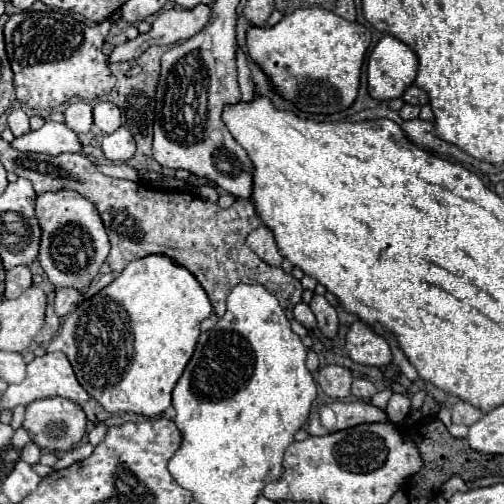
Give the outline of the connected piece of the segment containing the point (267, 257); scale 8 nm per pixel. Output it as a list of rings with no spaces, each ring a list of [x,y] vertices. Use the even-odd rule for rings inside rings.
[[[265,225],[257,227],[253,233],[247,235],[247,247],[251,251],[255,251],[267,265],[279,267],[283,261],[283,257],[279,255],[279,249],[275,245],[275,237]]]

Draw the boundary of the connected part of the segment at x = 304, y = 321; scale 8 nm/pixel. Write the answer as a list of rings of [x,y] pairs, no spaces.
[[[299,303],[299,305],[293,309],[293,315],[295,315],[295,319],[297,319],[303,327],[307,327],[307,329],[313,329],[313,327],[315,327],[315,315],[313,315],[313,311],[311,311],[311,307],[309,307],[307,303]]]

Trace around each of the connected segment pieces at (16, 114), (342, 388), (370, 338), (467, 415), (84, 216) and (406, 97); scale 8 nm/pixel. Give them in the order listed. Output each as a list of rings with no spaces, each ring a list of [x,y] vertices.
[[[13,109],[7,117],[7,123],[9,123],[9,129],[13,131],[15,137],[21,137],[21,135],[29,133],[29,117],[23,109]]]
[[[325,365],[317,377],[317,383],[323,389],[323,393],[333,399],[349,397],[351,395],[351,381],[353,381],[351,371],[341,365]]]
[[[353,321],[347,337],[345,337],[345,349],[347,355],[361,365],[375,365],[375,367],[385,367],[391,363],[391,349],[389,343],[373,333],[365,323]]]
[[[457,401],[451,411],[453,411],[453,417],[451,417],[453,423],[463,423],[463,425],[473,425],[475,421],[479,421],[483,417],[483,413],[477,407],[473,407],[465,401]]]
[[[75,191],[43,193],[37,197],[35,211],[43,229],[39,263],[45,269],[49,281],[57,289],[89,287],[109,255],[109,239],[101,223],[99,211],[93,207],[93,203],[89,203]]]
[[[411,85],[405,93],[403,93],[403,101],[405,103],[411,103],[411,105],[427,105],[429,103],[429,97],[423,89],[419,89],[417,85]]]

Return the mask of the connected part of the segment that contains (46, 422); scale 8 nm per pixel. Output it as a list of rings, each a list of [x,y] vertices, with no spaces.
[[[47,397],[37,399],[27,405],[23,429],[31,435],[31,439],[45,451],[67,451],[73,445],[77,445],[85,433],[87,433],[87,417],[81,411],[81,407],[69,399],[63,397]]]

